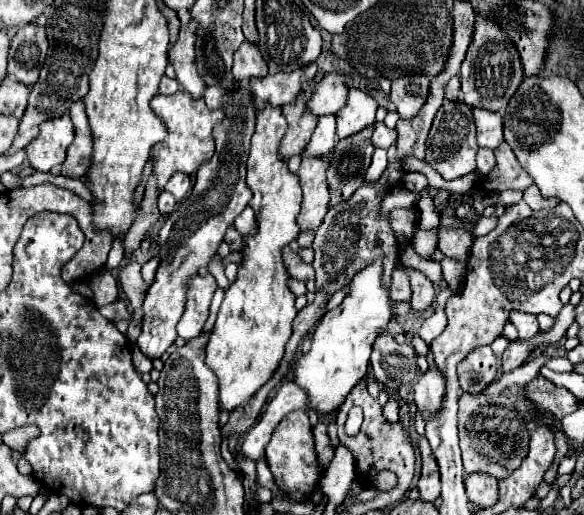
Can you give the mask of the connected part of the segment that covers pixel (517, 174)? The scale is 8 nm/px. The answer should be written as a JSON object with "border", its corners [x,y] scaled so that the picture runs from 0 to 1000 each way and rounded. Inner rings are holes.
{"border":[[[860,276],[856,287],[846,291],[849,322],[825,346],[825,373],[846,377],[863,369],[901,369],[914,357],[914,350],[890,326],[877,287]]]}

